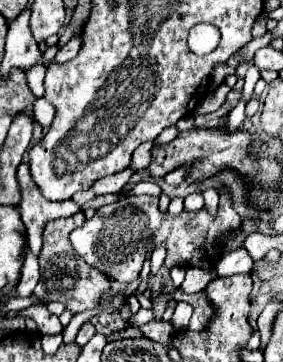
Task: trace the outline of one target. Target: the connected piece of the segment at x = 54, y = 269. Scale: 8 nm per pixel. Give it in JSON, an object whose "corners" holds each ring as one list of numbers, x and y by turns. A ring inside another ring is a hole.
{"corners":[[78,212,68,218,58,218,46,224,44,228,44,246,42,254,38,258,40,262,40,282,34,290,34,294,48,302,62,302,72,314,80,314,86,310,94,310,100,306,100,302,110,294,110,278,102,274,100,270,88,266,72,248,68,236,72,230,84,226,86,216,84,212]]}

